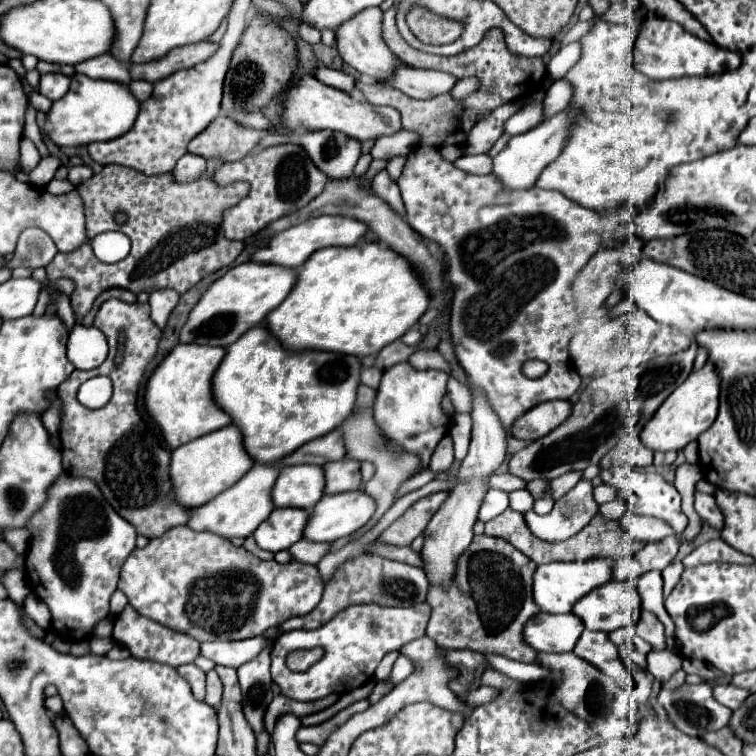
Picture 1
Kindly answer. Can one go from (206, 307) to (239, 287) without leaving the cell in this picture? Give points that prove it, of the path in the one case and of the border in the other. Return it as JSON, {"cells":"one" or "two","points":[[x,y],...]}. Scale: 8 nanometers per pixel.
{"cells":"one","points":[[222,299]]}

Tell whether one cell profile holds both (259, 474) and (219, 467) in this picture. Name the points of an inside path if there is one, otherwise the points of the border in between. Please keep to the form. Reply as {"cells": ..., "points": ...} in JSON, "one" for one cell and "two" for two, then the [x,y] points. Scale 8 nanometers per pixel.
{"cells":"two","points":[[189,510],[201,507],[204,503],[211,501],[216,495],[234,485],[255,463]]}

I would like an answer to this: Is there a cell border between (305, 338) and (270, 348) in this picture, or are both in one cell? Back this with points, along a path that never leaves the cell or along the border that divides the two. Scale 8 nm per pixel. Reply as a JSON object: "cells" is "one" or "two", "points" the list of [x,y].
{"cells":"two","points":[[263,324],[288,351],[325,351],[361,358]]}

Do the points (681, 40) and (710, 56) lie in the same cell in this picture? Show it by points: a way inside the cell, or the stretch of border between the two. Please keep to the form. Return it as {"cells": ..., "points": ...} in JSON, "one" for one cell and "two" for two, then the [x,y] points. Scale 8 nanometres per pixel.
{"cells":"one","points":[[695,46]]}

